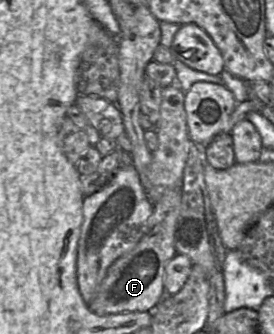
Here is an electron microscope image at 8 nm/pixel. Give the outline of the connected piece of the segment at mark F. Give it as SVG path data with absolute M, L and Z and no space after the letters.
M181 188L164 191L162 197L154 204L146 233L131 251L117 258L108 268L92 302L88 305L91 312L98 316L125 312L151 313L166 295L163 284L164 273L167 263L177 254L174 234L181 196Z

